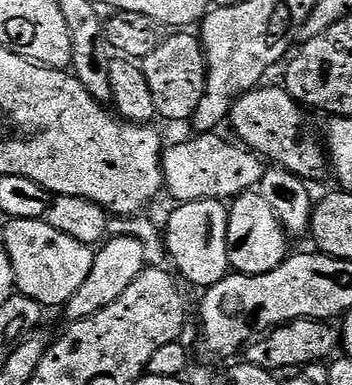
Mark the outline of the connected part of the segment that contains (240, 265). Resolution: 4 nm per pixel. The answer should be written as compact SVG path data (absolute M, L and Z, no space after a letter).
M260 192L245 193L229 205L227 223L227 259L230 270L247 276L259 276L275 271L291 253L290 238L277 221L275 211L261 197Z

